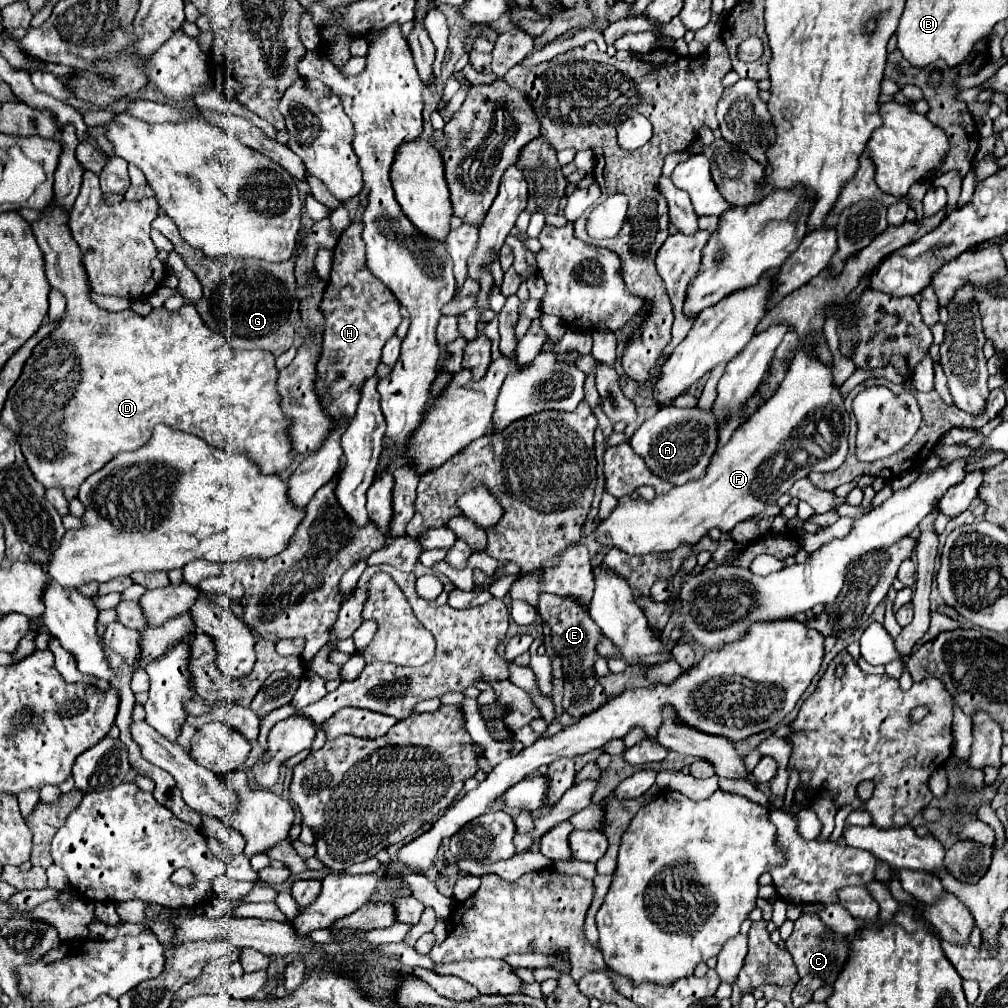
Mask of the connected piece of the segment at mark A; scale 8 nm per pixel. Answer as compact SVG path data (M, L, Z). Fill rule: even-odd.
M698 406L696 408L662 408L654 418L646 420L636 430L636 434L630 440L630 446L638 456L642 456L646 460L648 468L656 476L660 476L662 480L668 480L672 484L686 484L690 480L696 480L696 478L704 476L706 466L710 464L710 458L714 456L716 446L718 446L718 424L714 424L714 414L712 412L700 410Z

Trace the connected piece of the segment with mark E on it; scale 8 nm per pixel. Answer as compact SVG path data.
M542 594L538 612L542 620L552 630L552 648L562 654L564 666L564 712L570 714L572 720L578 720L606 702L602 686L594 678L594 656L596 656L596 642L602 636L600 628L594 624L588 612L582 610L572 598L560 598L554 594Z

